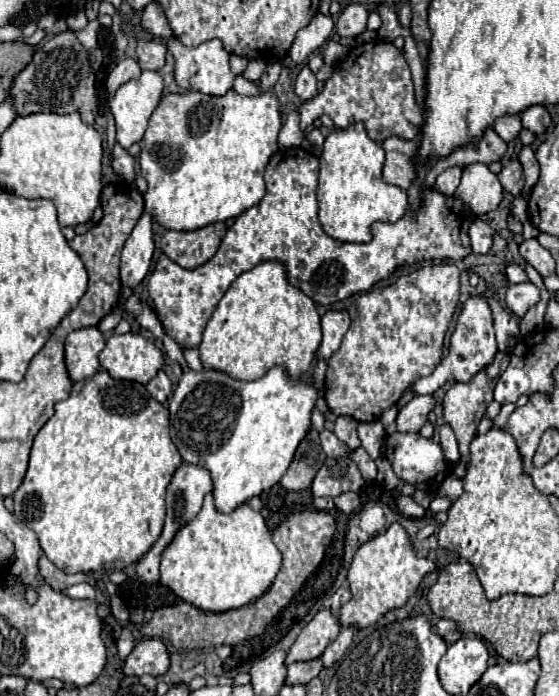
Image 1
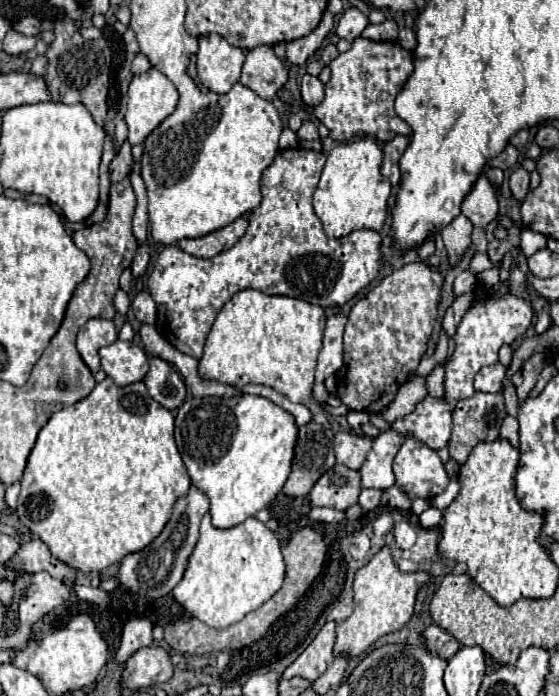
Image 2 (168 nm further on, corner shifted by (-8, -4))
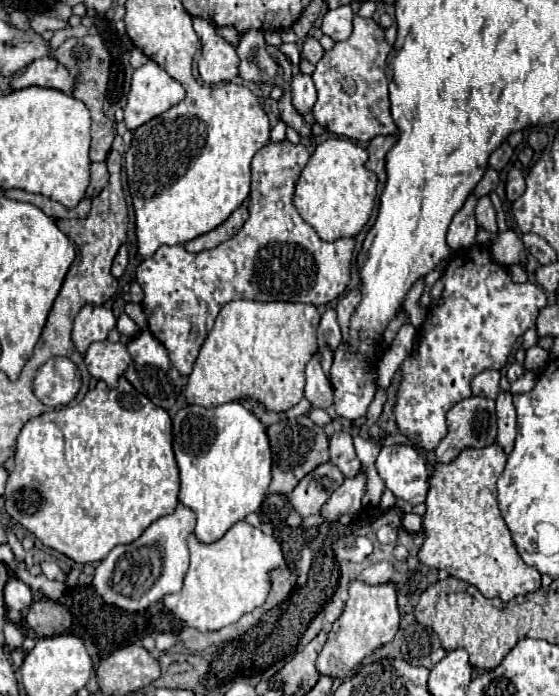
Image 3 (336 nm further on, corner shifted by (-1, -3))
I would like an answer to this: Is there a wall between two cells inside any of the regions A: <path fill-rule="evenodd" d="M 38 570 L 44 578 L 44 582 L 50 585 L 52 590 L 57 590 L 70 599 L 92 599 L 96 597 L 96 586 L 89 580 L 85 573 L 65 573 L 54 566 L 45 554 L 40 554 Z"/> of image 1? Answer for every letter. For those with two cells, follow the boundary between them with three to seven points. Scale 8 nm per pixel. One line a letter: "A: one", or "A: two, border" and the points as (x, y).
A: two, border (89, 580), (70, 584), (59, 592)

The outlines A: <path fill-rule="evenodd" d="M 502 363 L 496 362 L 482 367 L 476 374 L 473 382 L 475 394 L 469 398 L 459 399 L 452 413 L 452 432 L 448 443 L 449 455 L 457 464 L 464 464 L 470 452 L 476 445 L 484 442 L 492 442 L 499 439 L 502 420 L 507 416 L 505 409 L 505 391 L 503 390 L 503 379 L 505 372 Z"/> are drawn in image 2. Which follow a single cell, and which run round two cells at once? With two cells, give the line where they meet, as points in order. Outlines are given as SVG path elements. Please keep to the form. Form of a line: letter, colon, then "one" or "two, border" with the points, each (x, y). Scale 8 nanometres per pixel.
A: two, border (502, 390), (495, 392), (475, 391)

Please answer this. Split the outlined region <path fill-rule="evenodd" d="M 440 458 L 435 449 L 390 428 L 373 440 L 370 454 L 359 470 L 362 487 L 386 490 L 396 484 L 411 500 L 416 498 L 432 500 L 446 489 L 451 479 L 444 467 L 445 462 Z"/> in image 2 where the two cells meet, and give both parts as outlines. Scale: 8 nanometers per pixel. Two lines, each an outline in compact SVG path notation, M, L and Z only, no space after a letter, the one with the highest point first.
M390 428L373 440L370 454L359 470L363 488L386 490L395 485L394 459L409 437L405 433L399 433Z
M409 437L398 450L393 464L395 484L408 498L429 499L440 495L448 486L450 477L445 462L428 445Z

